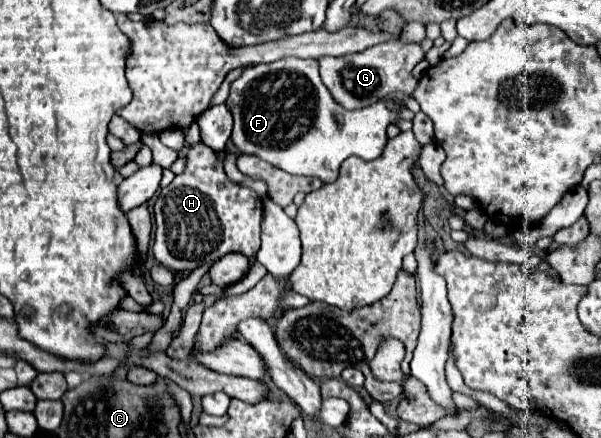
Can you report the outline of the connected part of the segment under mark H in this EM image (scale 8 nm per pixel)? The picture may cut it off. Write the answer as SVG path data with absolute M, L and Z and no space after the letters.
M204 143L190 147L186 171L176 175L168 187L160 189L154 215L158 225L152 247L154 257L172 271L194 271L230 251L254 257L260 249L262 203L258 195L226 179L222 163L210 147L204 147Z

